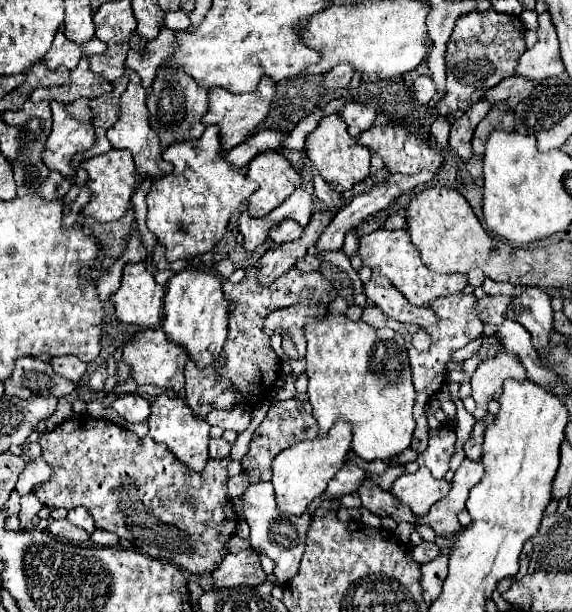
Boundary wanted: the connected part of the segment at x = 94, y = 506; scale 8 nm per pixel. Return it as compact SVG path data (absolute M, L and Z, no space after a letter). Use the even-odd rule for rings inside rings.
M88 413L72 415L56 429L42 433L38 443L42 447L42 459L52 469L52 477L40 487L36 485L32 493L46 507L74 509L82 505L94 517L98 529L116 533L120 539L132 541L136 551L180 565L196 575L214 571L224 559L224 547L236 531L236 517L226 513L234 511L226 497L228 459L208 459L204 470L194 473L184 467L184 463L180 463L166 445L156 443L152 437L138 439L132 431L110 423L108 419L96 419Z

